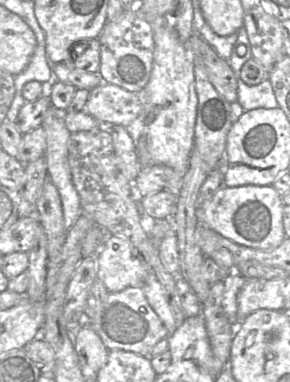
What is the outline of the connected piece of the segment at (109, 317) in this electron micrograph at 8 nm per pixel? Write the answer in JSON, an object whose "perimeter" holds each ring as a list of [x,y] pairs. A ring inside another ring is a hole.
{"perimeter":[[[142,286],[110,293],[101,303],[91,328],[109,350],[124,350],[151,358],[151,350],[169,335],[168,329],[148,303]]]}

